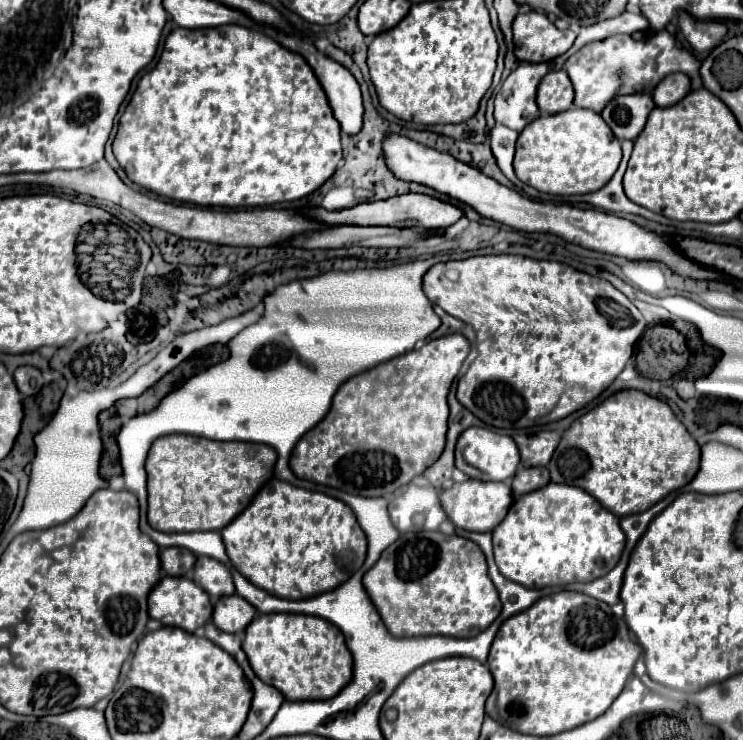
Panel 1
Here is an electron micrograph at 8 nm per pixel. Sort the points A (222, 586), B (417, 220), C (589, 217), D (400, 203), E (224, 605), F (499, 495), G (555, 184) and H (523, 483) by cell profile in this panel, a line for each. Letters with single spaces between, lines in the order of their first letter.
A
B D
C
E
F
G
H

